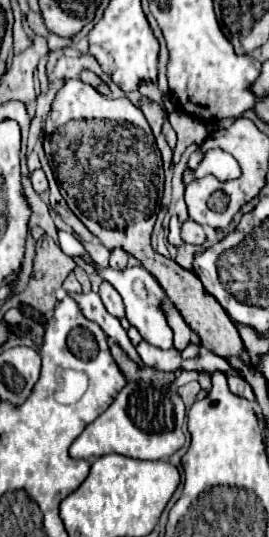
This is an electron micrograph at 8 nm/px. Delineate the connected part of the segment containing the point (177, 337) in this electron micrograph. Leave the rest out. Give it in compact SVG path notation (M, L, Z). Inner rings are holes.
M168 298L164 300L161 307L166 315L169 326L174 332L174 348L176 348L178 351L182 351L191 342L193 332L184 321L181 314L178 311L175 311Z

